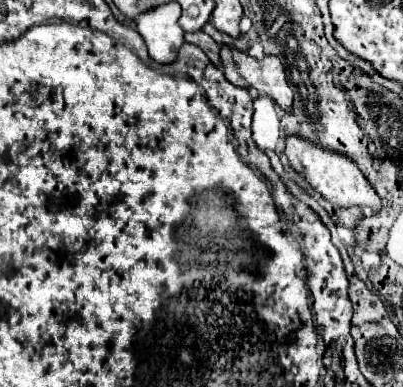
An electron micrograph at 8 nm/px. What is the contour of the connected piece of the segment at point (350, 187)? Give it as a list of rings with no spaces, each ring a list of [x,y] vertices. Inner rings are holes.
[[[291,135],[287,139],[287,147],[285,147],[285,155],[291,163],[291,167],[301,173],[307,183],[317,191],[321,193],[323,199],[347,209],[347,207],[369,207],[371,211],[379,213],[381,211],[381,199],[379,195],[375,193],[375,189],[369,185],[369,181],[363,177],[363,173],[359,171],[359,167],[355,165],[353,159],[345,157],[345,155],[339,155],[339,153],[333,153],[333,151],[325,151],[323,147],[317,147],[301,137],[295,137]]]

